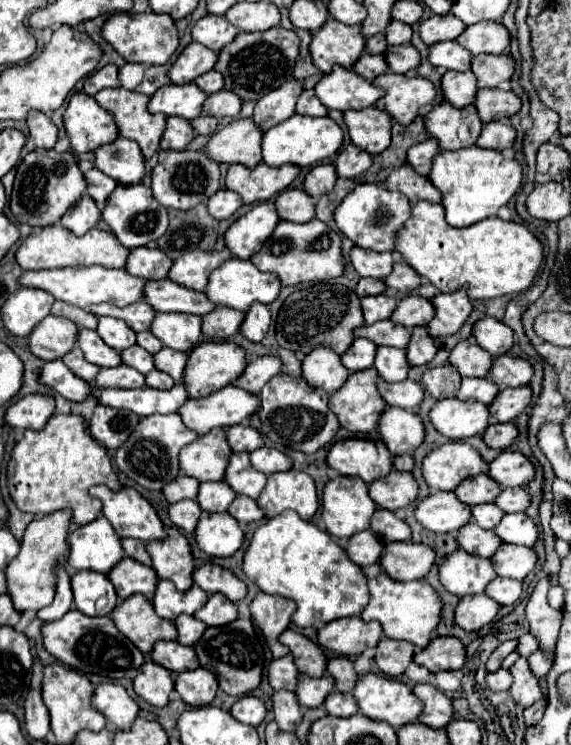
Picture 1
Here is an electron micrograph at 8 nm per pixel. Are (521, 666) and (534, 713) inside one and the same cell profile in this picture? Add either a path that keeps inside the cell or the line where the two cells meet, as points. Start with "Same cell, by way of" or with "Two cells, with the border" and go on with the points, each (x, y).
Two cells, with the border (524, 708), (530, 707), (536, 701), (539, 701), (545, 697)

